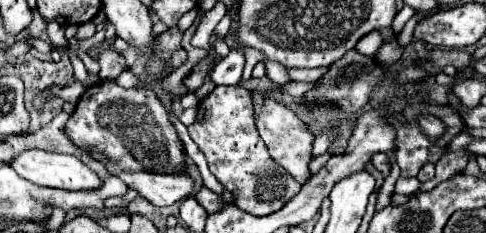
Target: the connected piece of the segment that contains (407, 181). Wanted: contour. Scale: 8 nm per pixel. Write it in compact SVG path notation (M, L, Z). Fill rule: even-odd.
M399 177L395 185L396 193L408 196L415 193L420 188L420 185L421 183L416 177Z

